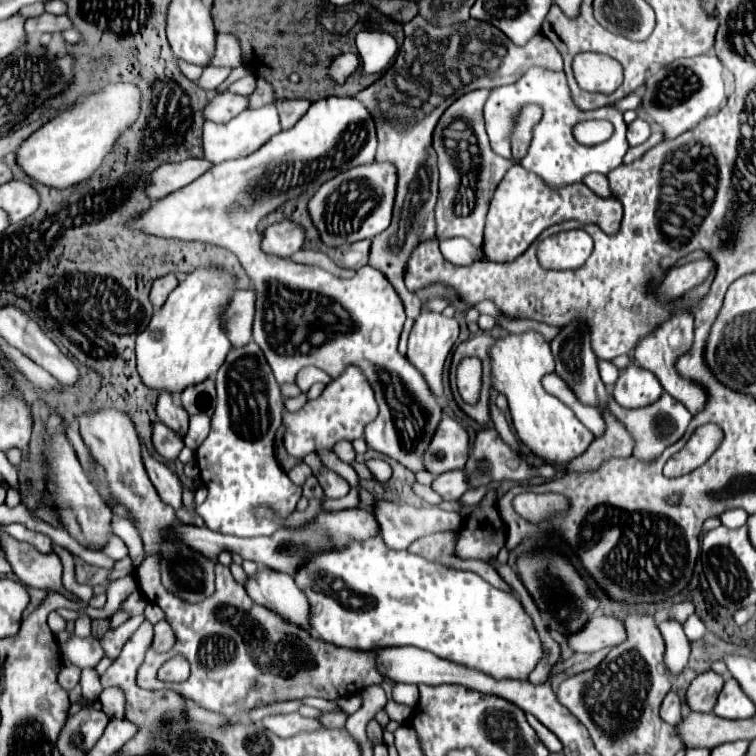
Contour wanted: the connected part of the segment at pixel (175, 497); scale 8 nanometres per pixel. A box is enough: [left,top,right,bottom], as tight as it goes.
[143,448,181,510]

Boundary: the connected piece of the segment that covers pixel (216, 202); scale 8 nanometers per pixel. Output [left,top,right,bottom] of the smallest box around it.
[127,96,441,472]

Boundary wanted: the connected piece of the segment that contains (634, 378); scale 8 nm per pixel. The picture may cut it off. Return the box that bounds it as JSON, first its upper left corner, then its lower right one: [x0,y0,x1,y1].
[613,364,663,408]

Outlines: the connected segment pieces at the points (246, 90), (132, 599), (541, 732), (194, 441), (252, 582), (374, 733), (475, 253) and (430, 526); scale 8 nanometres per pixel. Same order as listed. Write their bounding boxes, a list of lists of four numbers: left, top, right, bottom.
[[229,76,255,96],[121,590,147,618],[527,714,561,752],[185,414,211,450],[245,568,313,632],[367,719,383,744],[439,238,483,266],[375,502,463,550]]

